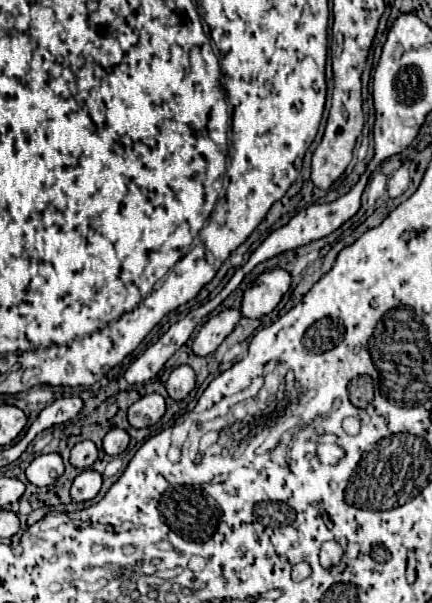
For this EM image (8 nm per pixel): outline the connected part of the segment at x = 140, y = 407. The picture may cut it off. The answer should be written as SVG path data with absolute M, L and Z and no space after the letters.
M159 393L143 395L137 403L129 407L129 423L137 429L157 423L165 413L165 399Z

